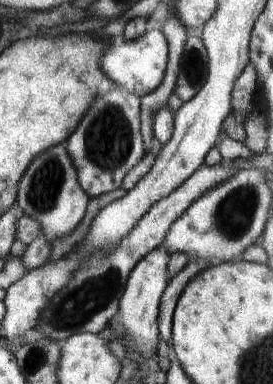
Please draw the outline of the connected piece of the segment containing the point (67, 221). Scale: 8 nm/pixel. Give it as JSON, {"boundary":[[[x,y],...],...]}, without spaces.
{"boundary":[[[61,144],[48,148],[31,161],[30,166],[19,182],[16,205],[19,209],[19,215],[35,218],[41,228],[41,234],[49,240],[49,243],[53,243],[57,238],[63,238],[63,236],[73,232],[73,229],[83,220],[89,201],[90,198],[85,194],[77,180],[77,172],[69,154],[67,154],[67,148],[65,148],[64,144]]]}

